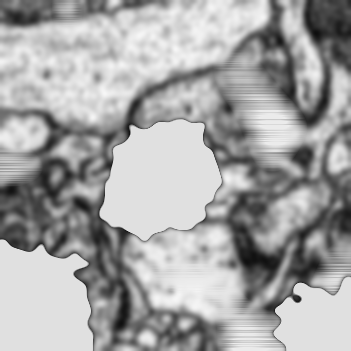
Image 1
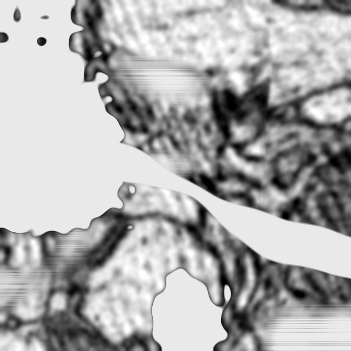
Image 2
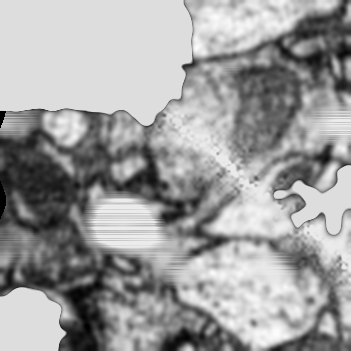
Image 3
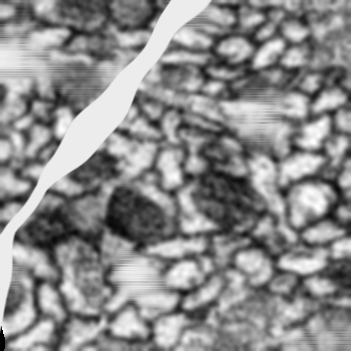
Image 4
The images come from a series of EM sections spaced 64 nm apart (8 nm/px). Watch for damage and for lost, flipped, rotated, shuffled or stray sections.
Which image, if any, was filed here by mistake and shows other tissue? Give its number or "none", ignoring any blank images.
4

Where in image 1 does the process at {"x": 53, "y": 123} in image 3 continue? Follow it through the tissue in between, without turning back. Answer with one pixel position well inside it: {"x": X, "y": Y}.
{"x": 16, "y": 136}

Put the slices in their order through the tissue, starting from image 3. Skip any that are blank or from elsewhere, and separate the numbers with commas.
3, 2, 1

